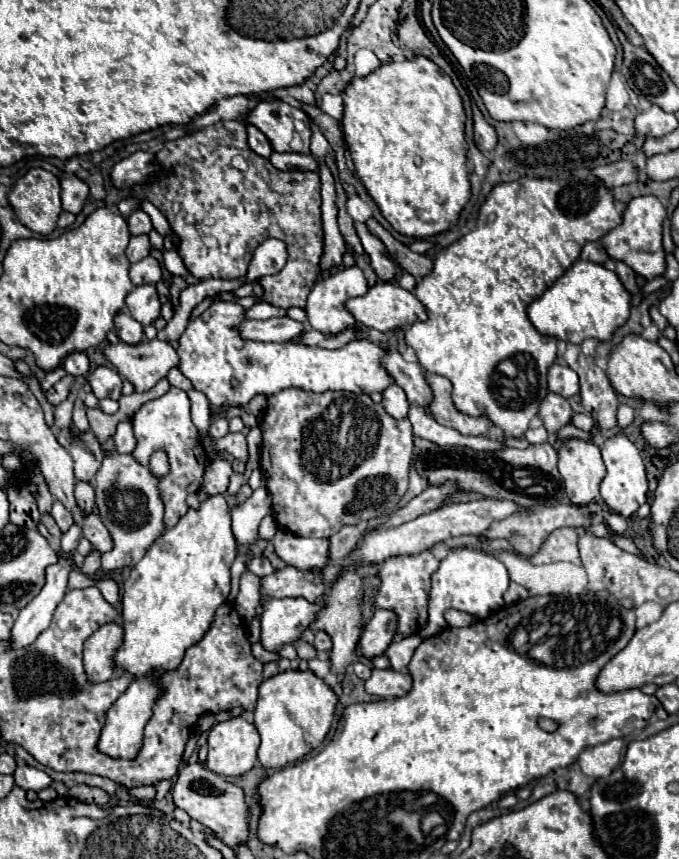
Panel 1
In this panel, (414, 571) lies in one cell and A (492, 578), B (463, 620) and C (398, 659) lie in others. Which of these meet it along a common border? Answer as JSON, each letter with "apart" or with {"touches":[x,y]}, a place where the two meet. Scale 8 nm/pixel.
{"A":{"touches":[428,598]},"B":"apart","C":{"touches":[405,637]}}

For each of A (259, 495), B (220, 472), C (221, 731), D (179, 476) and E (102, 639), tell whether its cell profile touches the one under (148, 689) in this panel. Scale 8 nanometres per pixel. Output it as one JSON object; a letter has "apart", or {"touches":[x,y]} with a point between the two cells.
{"A":{"touches":[231,527]},"B":{"touches":[218,494]},"C":"apart","D":{"touches":[178,520]},"E":{"touches":[117,649]}}

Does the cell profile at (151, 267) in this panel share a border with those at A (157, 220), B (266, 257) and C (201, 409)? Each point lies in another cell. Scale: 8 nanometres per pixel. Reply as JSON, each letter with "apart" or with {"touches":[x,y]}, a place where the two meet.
{"A":"apart","B":"apart","C":"apart"}

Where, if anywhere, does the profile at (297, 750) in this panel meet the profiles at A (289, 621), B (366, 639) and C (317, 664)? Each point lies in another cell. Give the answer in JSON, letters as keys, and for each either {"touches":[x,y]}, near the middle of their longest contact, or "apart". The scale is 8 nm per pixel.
{"A":"apart","B":"apart","C":{"touches":[314,673]}}

